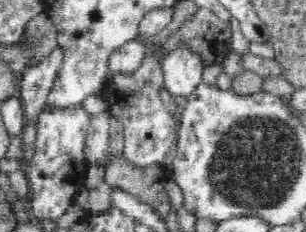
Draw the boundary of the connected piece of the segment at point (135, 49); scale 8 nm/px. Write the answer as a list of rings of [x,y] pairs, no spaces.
[[[136,38],[128,44],[120,47],[110,55],[110,74],[130,74],[132,75],[141,65],[147,54],[158,51],[157,45],[146,46],[141,39]]]

